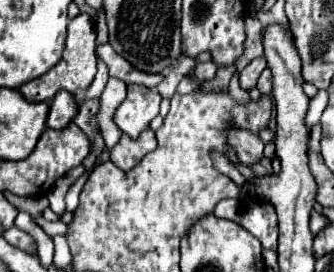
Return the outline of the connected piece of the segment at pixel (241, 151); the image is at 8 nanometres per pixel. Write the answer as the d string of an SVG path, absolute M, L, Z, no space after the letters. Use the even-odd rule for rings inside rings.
M233 131L229 135L229 143L237 151L237 157L245 167L253 167L263 157L263 141L249 131Z

